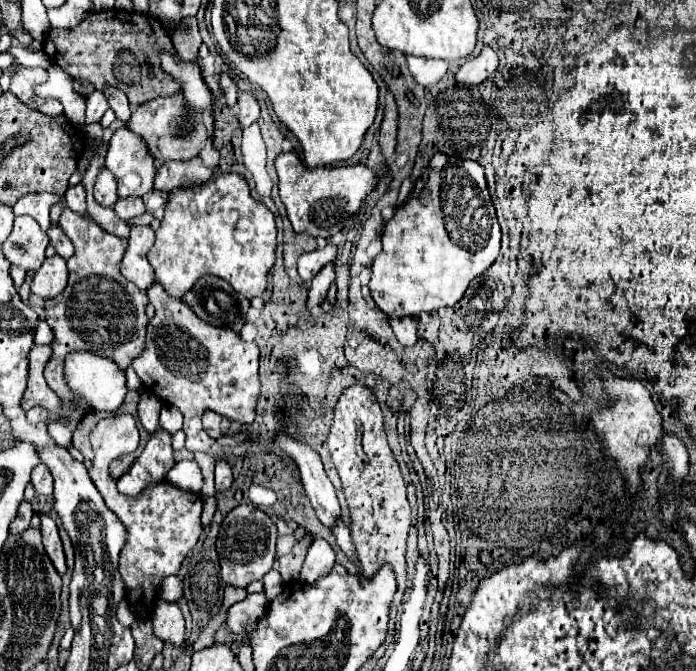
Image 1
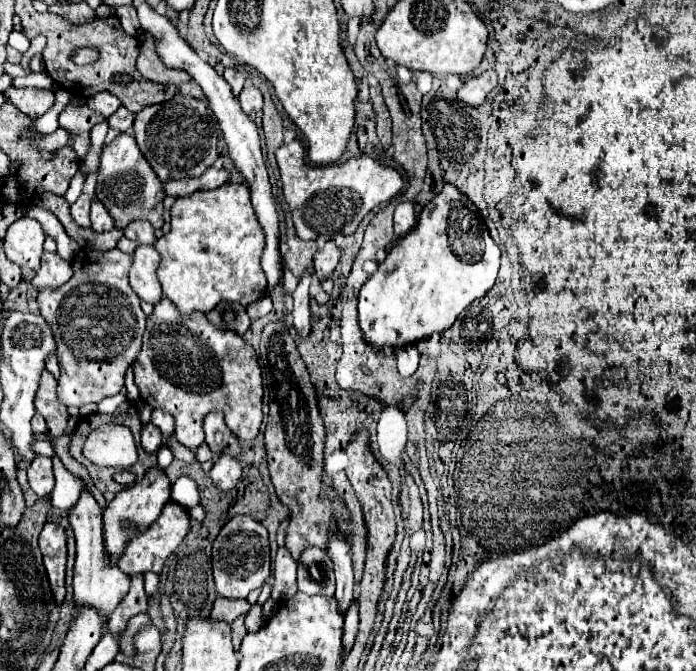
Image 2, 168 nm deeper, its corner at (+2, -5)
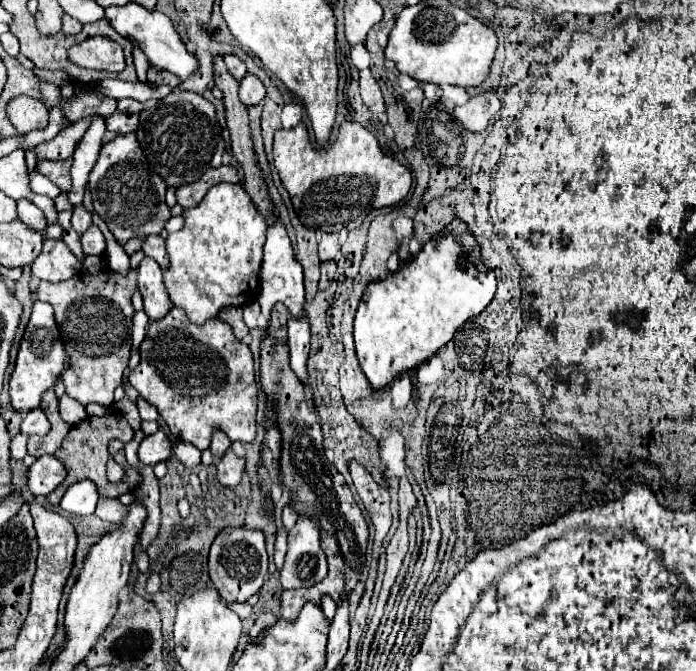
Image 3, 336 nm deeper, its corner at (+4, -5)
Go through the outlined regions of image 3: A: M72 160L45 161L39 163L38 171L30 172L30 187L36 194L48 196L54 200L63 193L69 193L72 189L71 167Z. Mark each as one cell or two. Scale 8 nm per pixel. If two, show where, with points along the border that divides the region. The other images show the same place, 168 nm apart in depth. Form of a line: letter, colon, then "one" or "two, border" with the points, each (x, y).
A: two, border (37, 171), (46, 176), (61, 191)

